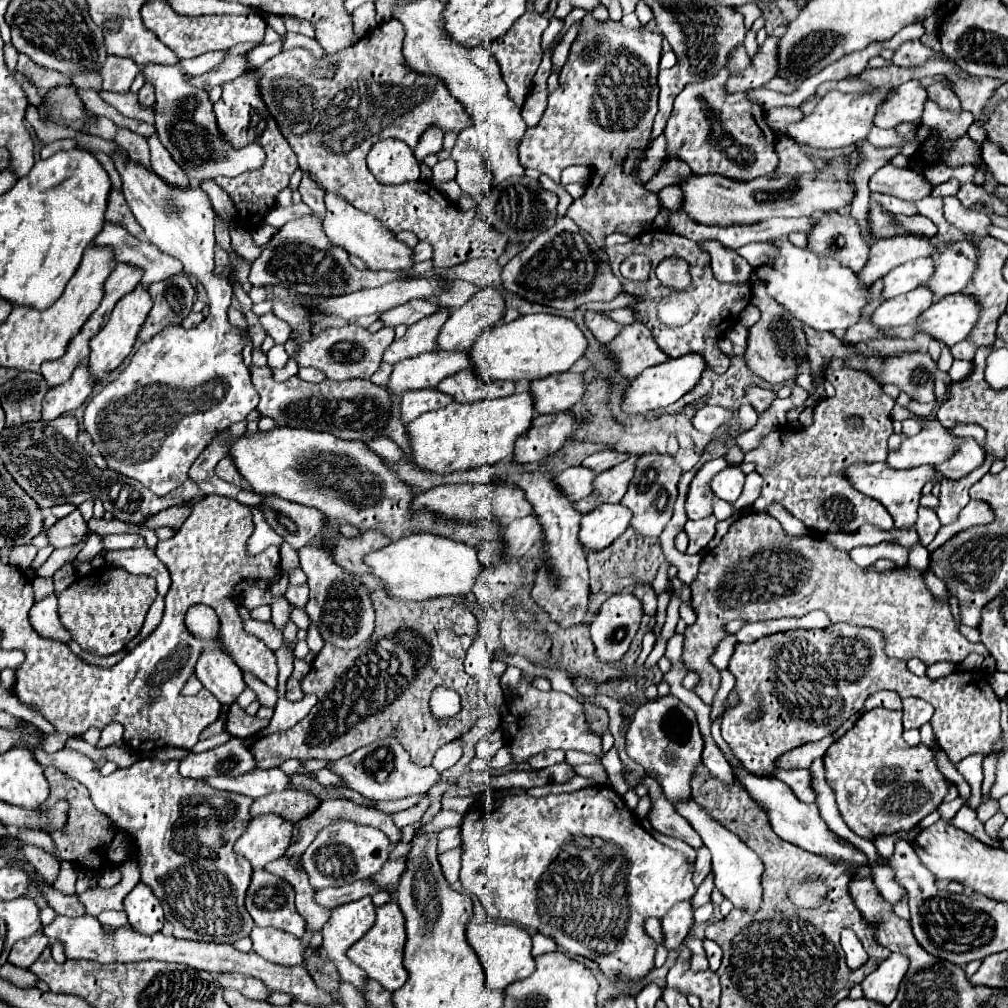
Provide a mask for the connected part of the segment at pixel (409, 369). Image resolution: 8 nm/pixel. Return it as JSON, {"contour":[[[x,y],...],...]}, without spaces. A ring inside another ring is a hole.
{"contour":[[[430,351],[412,359],[402,359],[394,365],[386,389],[390,393],[404,393],[416,389],[436,387],[442,379],[468,369],[466,351]]]}

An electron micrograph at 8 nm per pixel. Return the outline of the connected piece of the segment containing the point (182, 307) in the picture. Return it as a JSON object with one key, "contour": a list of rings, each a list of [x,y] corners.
{"contour":[[[188,273],[176,275],[162,283],[152,283],[148,287],[152,297],[152,309],[140,329],[138,341],[152,339],[166,325],[178,325],[190,311],[194,303],[194,287],[188,279]]]}

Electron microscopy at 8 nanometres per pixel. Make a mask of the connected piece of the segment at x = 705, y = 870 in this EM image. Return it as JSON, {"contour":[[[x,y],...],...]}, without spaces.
{"contour":[[[700,847],[696,851],[696,861],[694,861],[694,873],[692,873],[692,881],[696,887],[702,885],[704,877],[710,873],[710,851],[706,847]]]}

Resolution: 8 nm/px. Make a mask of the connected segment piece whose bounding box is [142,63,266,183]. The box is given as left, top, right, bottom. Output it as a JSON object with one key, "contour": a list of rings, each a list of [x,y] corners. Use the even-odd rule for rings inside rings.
{"contour":[[[148,63],[142,69],[144,81],[154,85],[156,103],[154,103],[154,125],[162,145],[172,153],[174,161],[184,169],[192,183],[200,183],[204,179],[214,179],[216,175],[236,177],[244,171],[260,169],[266,161],[266,153],[258,143],[250,143],[242,149],[232,149],[230,143],[222,139],[216,127],[216,117],[212,111],[212,103],[208,101],[208,93],[186,83],[180,73],[180,65],[166,67]]]}

